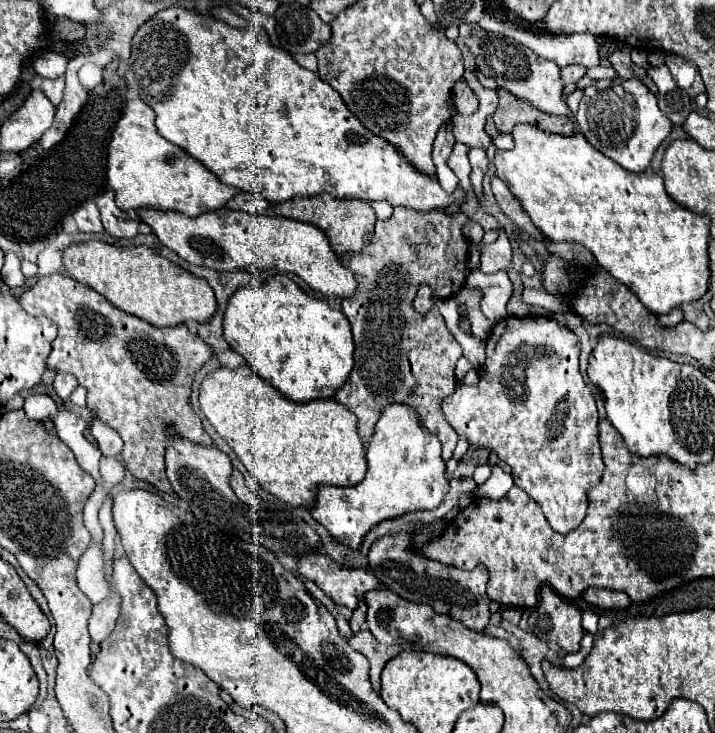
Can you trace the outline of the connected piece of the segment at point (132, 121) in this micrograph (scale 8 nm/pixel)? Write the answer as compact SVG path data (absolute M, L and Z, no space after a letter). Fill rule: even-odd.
M141 98L129 100L125 114L117 122L107 148L106 184L115 190L115 202L121 210L137 210L143 206L159 210L179 210L189 216L203 214L225 206L241 194L231 186L221 184L199 160L183 148L165 140L155 128L155 112Z

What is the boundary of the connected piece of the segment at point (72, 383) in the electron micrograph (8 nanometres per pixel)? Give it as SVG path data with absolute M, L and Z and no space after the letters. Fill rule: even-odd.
M57 374L57 376L55 376L55 382L53 382L53 388L55 388L57 396L59 396L63 402L69 400L71 392L73 392L77 386L79 386L79 382L77 382L77 378L73 378L73 374Z

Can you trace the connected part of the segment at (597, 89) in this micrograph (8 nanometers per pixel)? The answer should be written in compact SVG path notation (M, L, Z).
M637 78L599 80L583 88L583 98L575 114L579 132L607 158L629 172L645 172L659 144L669 136L673 124L659 110L657 96Z

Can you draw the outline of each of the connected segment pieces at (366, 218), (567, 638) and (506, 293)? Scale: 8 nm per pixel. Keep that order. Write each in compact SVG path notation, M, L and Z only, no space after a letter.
M317 194L311 198L309 196L297 196L297 198L291 198L287 202L273 204L273 212L277 216L299 220L299 222L309 222L309 224L321 228L327 234L331 248L337 256L345 254L345 252L359 252L367 244L367 240L371 238L373 226L375 226L375 212L371 208L371 202L333 198L329 194Z
M543 586L539 602L529 614L529 626L541 640L561 646L565 652L577 652L583 636L581 610L565 602L555 590Z
M479 270L469 272L465 286L483 290L481 310L493 325L507 318L507 302L513 296L513 284L505 270L499 270L495 274L483 274Z

